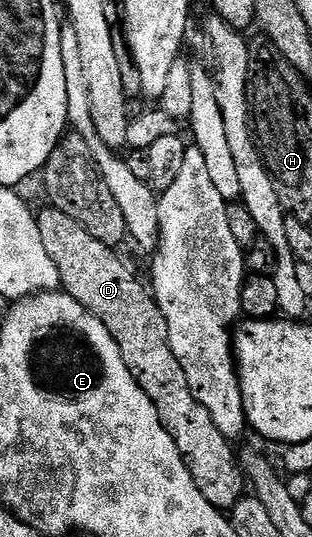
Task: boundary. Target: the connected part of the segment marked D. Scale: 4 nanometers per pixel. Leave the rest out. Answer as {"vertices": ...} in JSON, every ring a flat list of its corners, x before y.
{"vertices":[[51,205,45,206,44,212,36,215,38,221,38,233,42,233,42,242,46,245,46,253,50,253,50,261,54,261,54,266,58,268,60,287,65,295,74,297,78,305,82,305,106,329,110,329,110,337,118,345,118,353,122,353,122,361,126,361,126,369,130,369,130,377,138,381,138,385,154,401,154,409,158,409,158,417,166,429,166,433,178,445,178,453,190,469,190,477,194,477,194,485,214,505,222,512,227,512,239,499,245,498,246,480,240,466,237,452,232,452,233,444,222,433,218,433,218,425,198,405,194,393,190,393,190,384,186,382,186,373,182,373,182,365,178,365,178,357,174,357,174,349,170,349,170,337,166,329,166,317,162,317,162,309,158,309,155,299,152,298,151,290,147,286,136,281,136,275,116,256,117,252,111,247,102,245,102,241,90,237,74,217,66,217,58,208]]}

